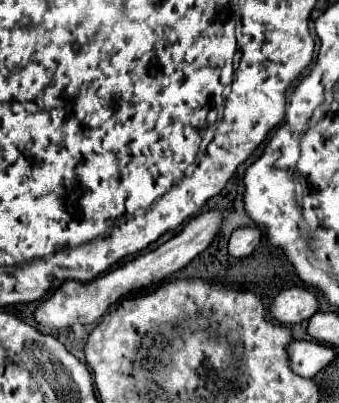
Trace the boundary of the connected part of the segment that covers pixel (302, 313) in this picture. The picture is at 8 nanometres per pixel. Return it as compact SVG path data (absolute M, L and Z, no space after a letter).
M292 287L280 291L270 303L270 315L282 325L294 325L310 319L318 309L316 297L308 289Z

